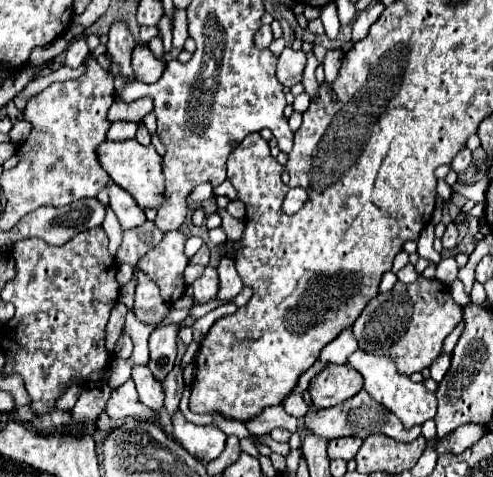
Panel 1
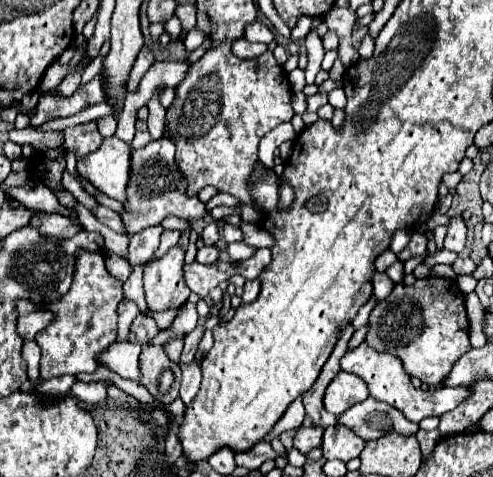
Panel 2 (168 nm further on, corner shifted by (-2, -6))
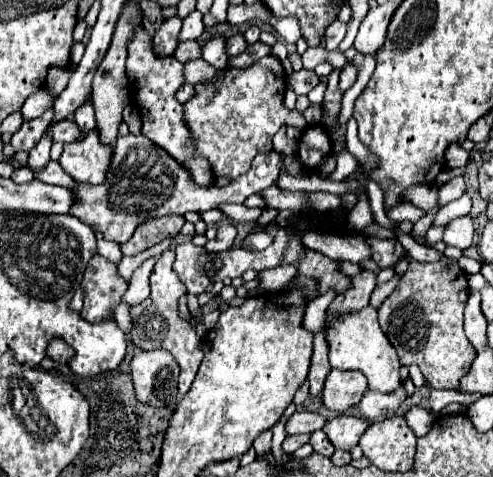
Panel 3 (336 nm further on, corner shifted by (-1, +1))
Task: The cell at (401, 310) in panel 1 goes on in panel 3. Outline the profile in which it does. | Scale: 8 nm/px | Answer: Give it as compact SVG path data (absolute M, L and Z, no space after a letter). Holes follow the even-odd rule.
M442 258L434 264L410 260L396 290L378 308L380 328L398 350L402 366L420 366L432 388L458 388L458 380L468 372L476 356L462 328L466 300L468 282L456 260Z

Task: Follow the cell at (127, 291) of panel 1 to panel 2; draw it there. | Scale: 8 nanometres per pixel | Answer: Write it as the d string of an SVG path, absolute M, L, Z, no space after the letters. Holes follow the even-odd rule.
M139 315L139 317L131 323L129 341L131 341L131 343L137 343L137 345L147 345L147 341L153 339L157 333L159 333L157 323L155 323L151 317Z

